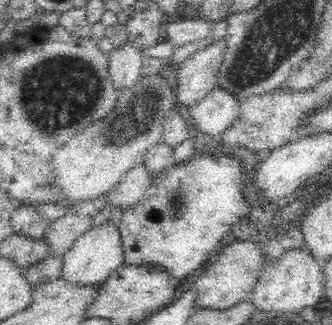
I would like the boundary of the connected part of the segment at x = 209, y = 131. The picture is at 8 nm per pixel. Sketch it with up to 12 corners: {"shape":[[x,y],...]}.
{"shape":[[214,88],[190,109],[188,126],[218,140],[239,102]]}

